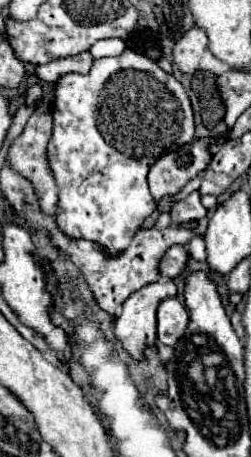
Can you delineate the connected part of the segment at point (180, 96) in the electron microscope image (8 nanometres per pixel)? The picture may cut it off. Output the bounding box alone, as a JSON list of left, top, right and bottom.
[48,48,194,254]

